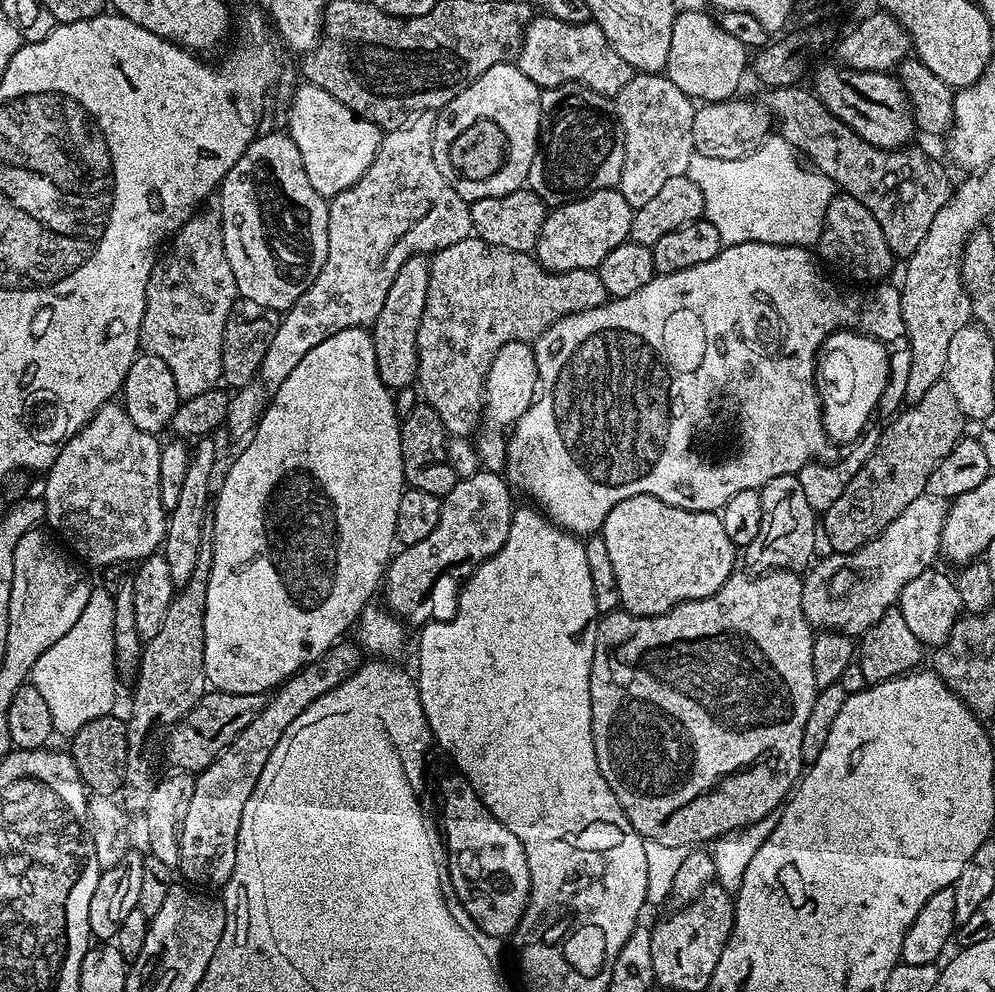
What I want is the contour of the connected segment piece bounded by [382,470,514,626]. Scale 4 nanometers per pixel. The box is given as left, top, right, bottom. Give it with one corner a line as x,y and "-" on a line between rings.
481,470
471,478
457,480
454,490
447,492
441,499
438,526
434,526
434,530
430,530
430,535
422,538
422,542
401,547
388,561
382,581
382,596
384,592
383,603
393,616
408,626
423,626
431,624
433,620
449,620
456,616
458,585
471,576
479,564
498,554
498,550
502,550
502,542
506,542
510,534
510,522
514,511
511,491
513,492
513,489
509,481
498,472

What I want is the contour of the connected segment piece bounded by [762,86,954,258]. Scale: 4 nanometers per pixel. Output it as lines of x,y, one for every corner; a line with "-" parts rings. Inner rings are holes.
793,86
791,88
774,88
765,91
764,100
762,99
763,107
767,108
772,114
772,119
774,121
775,127
778,129
779,135
784,137
784,140
788,142
796,150
802,151
808,155
807,163
811,165
815,171
819,172
824,176
828,176
835,184
835,187
839,189
841,193
845,196
853,196
858,202
862,202
866,206
866,210
870,210
870,214
874,214
874,218
878,218
878,226
882,226
882,234
886,238
886,242
890,246
893,257
896,258
907,258
911,256
914,250
918,250
918,242
922,242
922,238
928,232
928,227
930,222
934,218
934,214
938,214
938,210
942,210
942,206
946,201
952,197
954,191
953,181
948,181
948,176
944,173
944,168
936,160
931,160
924,152
919,152
916,146
905,146
903,148
879,148
874,146
870,142
866,142
858,134
852,132
850,126
844,125
842,121
835,117
834,114
828,110
824,104
819,100
816,95
813,95
807,87
804,86

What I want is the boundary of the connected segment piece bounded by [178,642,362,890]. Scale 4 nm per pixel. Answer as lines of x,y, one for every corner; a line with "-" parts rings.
336,643
333,648
326,650
326,654
295,672
275,689
265,699
262,710
258,710
254,722
250,722
250,726
246,726
246,730
242,730
242,734
238,734
238,738
234,738
234,742
230,742
230,746
226,746
226,750
222,750
222,754
196,776
194,798
186,809
186,822
180,831
178,872
185,876
183,879
189,885
200,890
220,890
230,878
237,853
242,810
246,810
246,802
250,802
250,794
254,794
254,786
258,786
258,778
262,778
262,770
266,762
270,762
274,746
278,746
290,722
294,722
298,714
316,703
319,696
324,696
341,687
344,681
353,679
355,672
352,671
359,666
362,652
355,643
344,643

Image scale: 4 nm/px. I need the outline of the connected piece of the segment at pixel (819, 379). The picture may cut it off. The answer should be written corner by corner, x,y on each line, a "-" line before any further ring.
851,330
834,332
824,340
817,355
816,386
827,425
825,433
833,443
852,444
863,435
870,422
868,408
875,404
886,373
886,352
880,352
874,340
859,340

